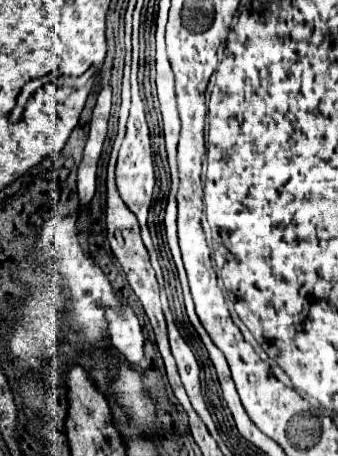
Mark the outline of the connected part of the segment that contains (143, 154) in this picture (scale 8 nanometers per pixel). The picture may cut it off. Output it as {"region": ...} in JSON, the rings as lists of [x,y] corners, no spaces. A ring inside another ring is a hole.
{"region":[[[135,93],[133,101],[131,101],[131,113],[129,113],[129,119],[127,119],[127,135],[125,135],[123,145],[119,149],[117,189],[123,197],[123,201],[129,205],[129,209],[137,215],[137,219],[141,223],[143,239],[151,239],[149,227],[147,227],[147,211],[149,211],[149,201],[151,201],[151,195],[153,195],[153,185],[155,185],[155,175],[153,175],[153,155],[151,155],[151,143],[149,143],[149,129],[147,129],[147,121],[145,121],[143,101],[141,101],[139,93]]]}

